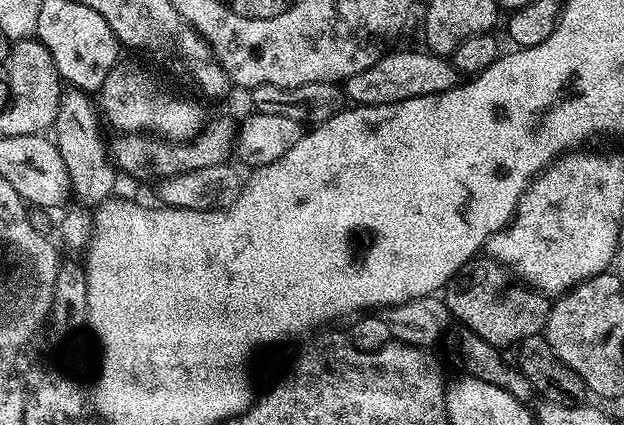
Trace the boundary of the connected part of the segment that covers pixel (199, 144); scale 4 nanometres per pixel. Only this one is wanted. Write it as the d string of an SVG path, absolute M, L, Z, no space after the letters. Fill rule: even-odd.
M224 115L221 119L205 122L204 130L195 139L187 143L172 143L147 137L142 133L124 133L120 140L111 144L110 151L114 162L121 172L128 175L144 175L149 171L155 177L186 173L190 169L206 169L210 165L227 163L233 158L234 144L238 132L237 120Z

